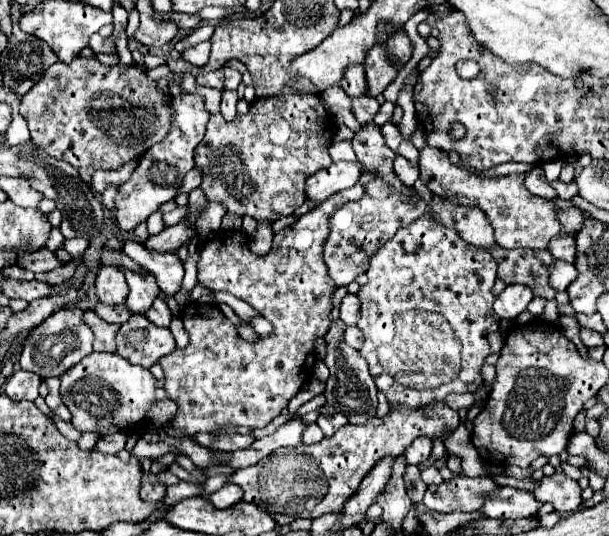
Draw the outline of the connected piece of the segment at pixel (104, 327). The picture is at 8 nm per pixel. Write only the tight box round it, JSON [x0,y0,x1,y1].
[84,311,120,351]

